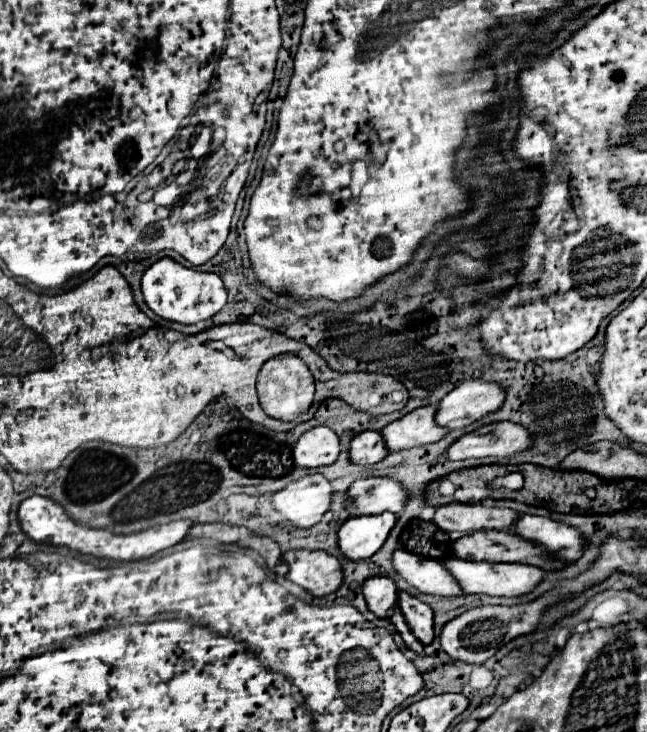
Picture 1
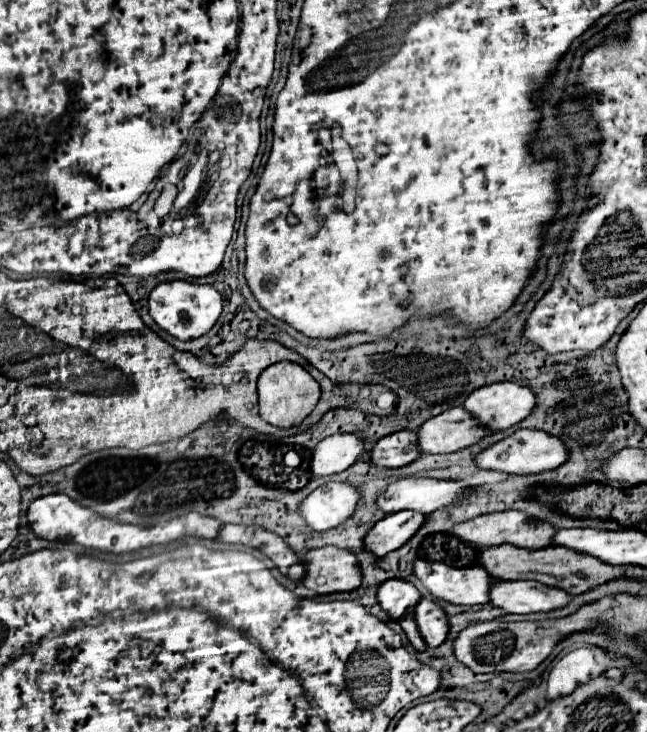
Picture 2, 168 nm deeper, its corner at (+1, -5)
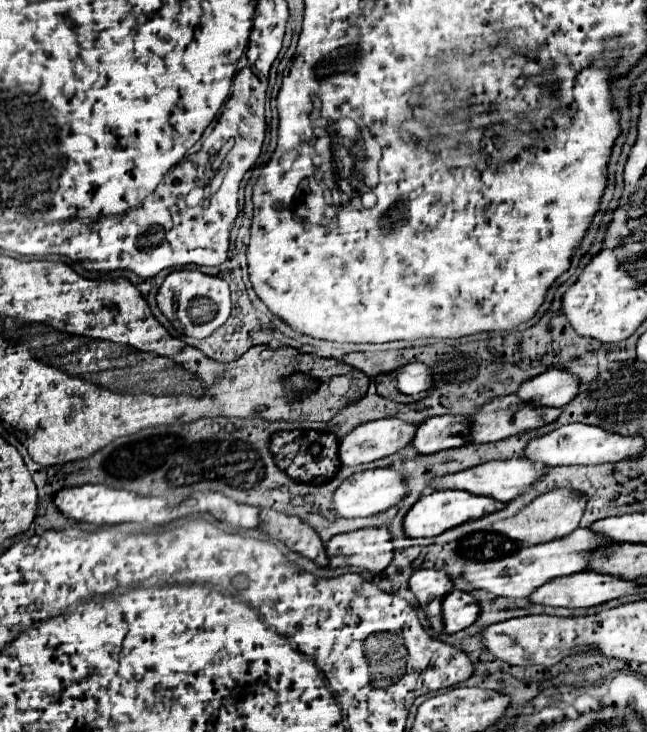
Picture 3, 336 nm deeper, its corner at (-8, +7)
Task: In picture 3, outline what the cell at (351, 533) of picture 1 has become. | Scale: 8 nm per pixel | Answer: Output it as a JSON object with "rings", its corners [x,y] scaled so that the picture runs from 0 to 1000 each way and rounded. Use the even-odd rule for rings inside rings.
{"rings":[[[679,671],[679,673],[666,673],[666,676],[654,676],[623,706],[623,725],[629,734],[672,734],[679,728],[685,728],[694,720],[713,717],[725,709],[737,709],[750,701],[768,698],[774,695],[777,687],[756,682],[756,679],[740,679],[740,676],[728,676],[722,671]]]}

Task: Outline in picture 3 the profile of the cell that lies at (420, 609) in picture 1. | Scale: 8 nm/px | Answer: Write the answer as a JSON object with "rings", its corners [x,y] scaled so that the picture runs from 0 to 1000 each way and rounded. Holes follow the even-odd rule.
{"rings":[[[700,805],[697,810],[691,810],[691,816],[685,816],[682,832],[685,832],[688,865],[706,865],[725,857],[743,835],[734,816],[709,805]]]}

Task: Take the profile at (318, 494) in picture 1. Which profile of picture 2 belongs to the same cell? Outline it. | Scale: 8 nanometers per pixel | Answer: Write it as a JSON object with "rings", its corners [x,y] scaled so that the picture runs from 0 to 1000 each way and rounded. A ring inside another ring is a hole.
{"rings":[[[504,660],[464,690],[464,704],[485,725],[507,725],[547,704],[560,673],[541,660]]]}

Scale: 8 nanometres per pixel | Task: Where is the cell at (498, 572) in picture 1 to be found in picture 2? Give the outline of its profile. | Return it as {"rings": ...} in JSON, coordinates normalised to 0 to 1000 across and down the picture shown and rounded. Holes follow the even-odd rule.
{"rings":[[[776,794],[757,810],[760,827],[776,829],[782,837],[835,837],[869,832],[881,824],[884,813],[869,805],[844,802],[832,794]]]}

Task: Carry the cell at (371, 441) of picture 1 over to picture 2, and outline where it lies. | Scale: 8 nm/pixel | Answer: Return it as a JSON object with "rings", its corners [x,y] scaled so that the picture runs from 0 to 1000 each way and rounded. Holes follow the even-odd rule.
{"rings":[[[615,589],[578,605],[575,633],[590,638],[624,638],[649,624],[646,597],[640,589]]]}

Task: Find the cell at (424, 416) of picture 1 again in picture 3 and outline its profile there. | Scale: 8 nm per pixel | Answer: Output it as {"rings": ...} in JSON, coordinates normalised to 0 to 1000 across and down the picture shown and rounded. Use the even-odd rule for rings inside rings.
{"rings":[[[781,540],[781,542],[765,542],[740,559],[740,564],[728,567],[728,605],[756,605],[756,602],[771,602],[799,592],[808,592],[815,586],[836,583],[842,578],[852,578],[864,570],[867,559],[849,559],[849,556],[821,556],[808,551],[796,540]]]}

